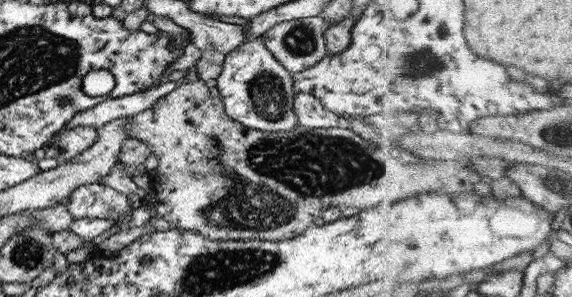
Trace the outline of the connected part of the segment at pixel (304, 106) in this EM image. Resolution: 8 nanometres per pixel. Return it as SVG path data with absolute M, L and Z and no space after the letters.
M296 92L292 101L292 112L298 119L297 125L308 129L338 128L339 117L327 111L311 94Z

